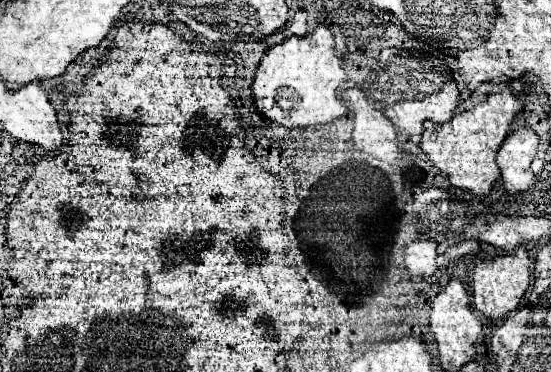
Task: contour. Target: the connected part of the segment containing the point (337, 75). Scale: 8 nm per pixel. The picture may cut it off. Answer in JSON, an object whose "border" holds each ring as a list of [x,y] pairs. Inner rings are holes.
{"border":[[[318,25],[312,35],[292,35],[264,53],[262,77],[256,77],[252,93],[264,117],[272,121],[292,117],[294,123],[302,119],[302,125],[312,125],[334,121],[346,113],[346,105],[340,101],[340,87],[344,83],[346,71],[342,69],[342,59],[334,51],[334,35],[326,25]],[[308,119],[312,123],[308,123]]]}

